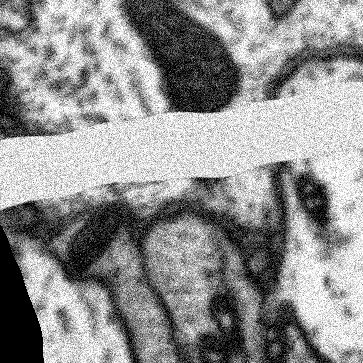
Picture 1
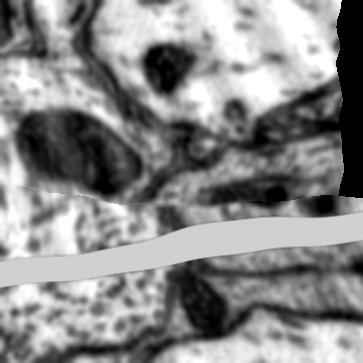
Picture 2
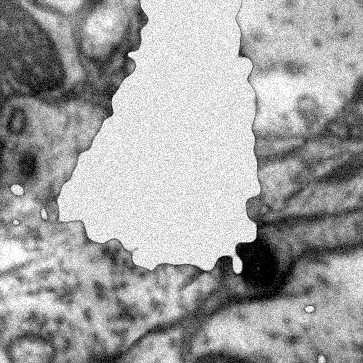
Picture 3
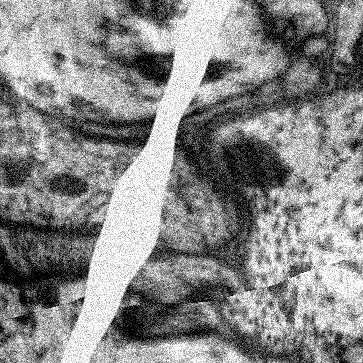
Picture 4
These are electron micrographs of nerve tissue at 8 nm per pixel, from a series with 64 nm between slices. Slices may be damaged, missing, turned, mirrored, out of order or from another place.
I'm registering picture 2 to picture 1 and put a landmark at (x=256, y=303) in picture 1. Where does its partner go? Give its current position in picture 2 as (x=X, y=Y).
(x=240, y=161)

